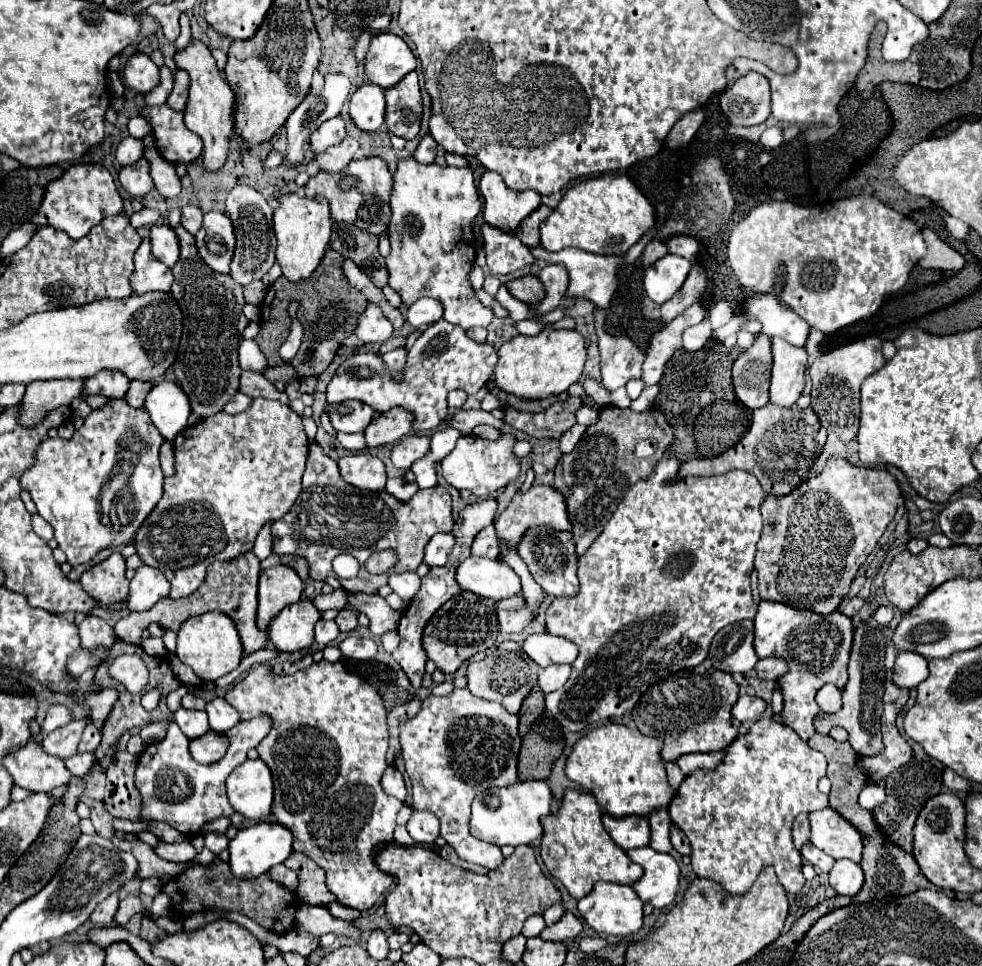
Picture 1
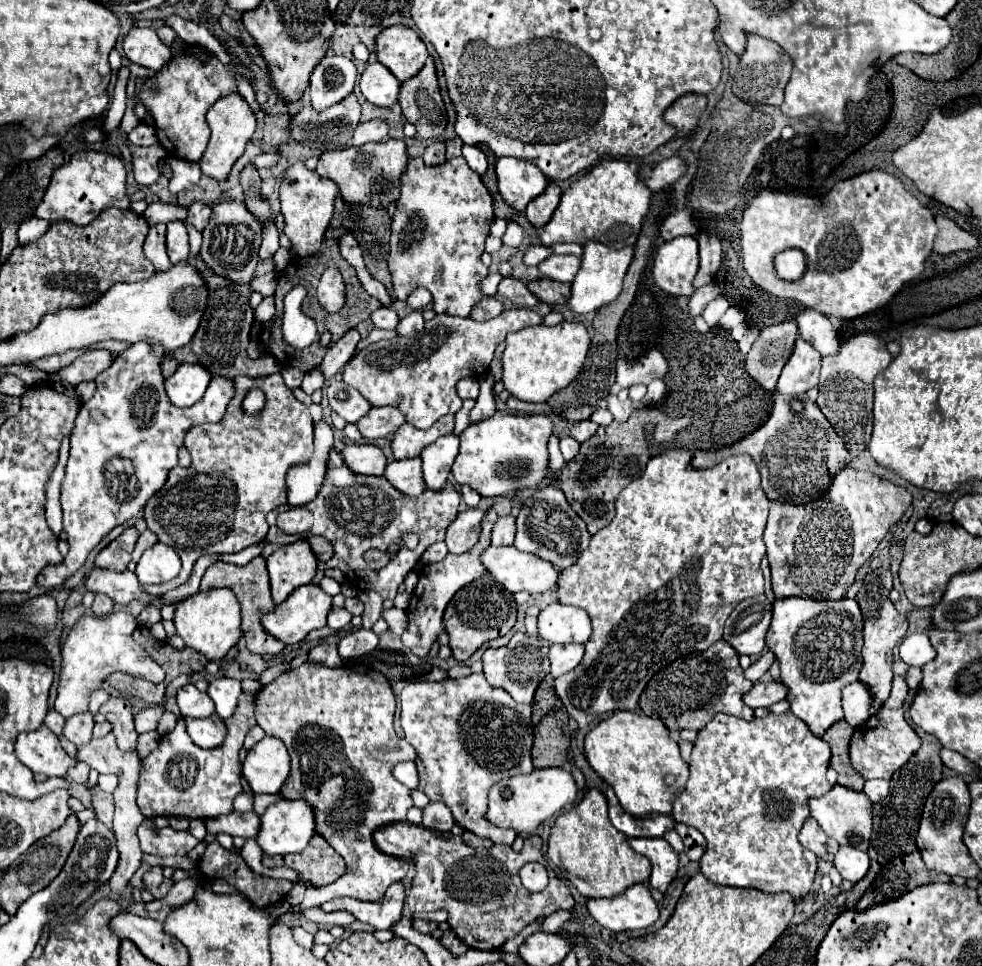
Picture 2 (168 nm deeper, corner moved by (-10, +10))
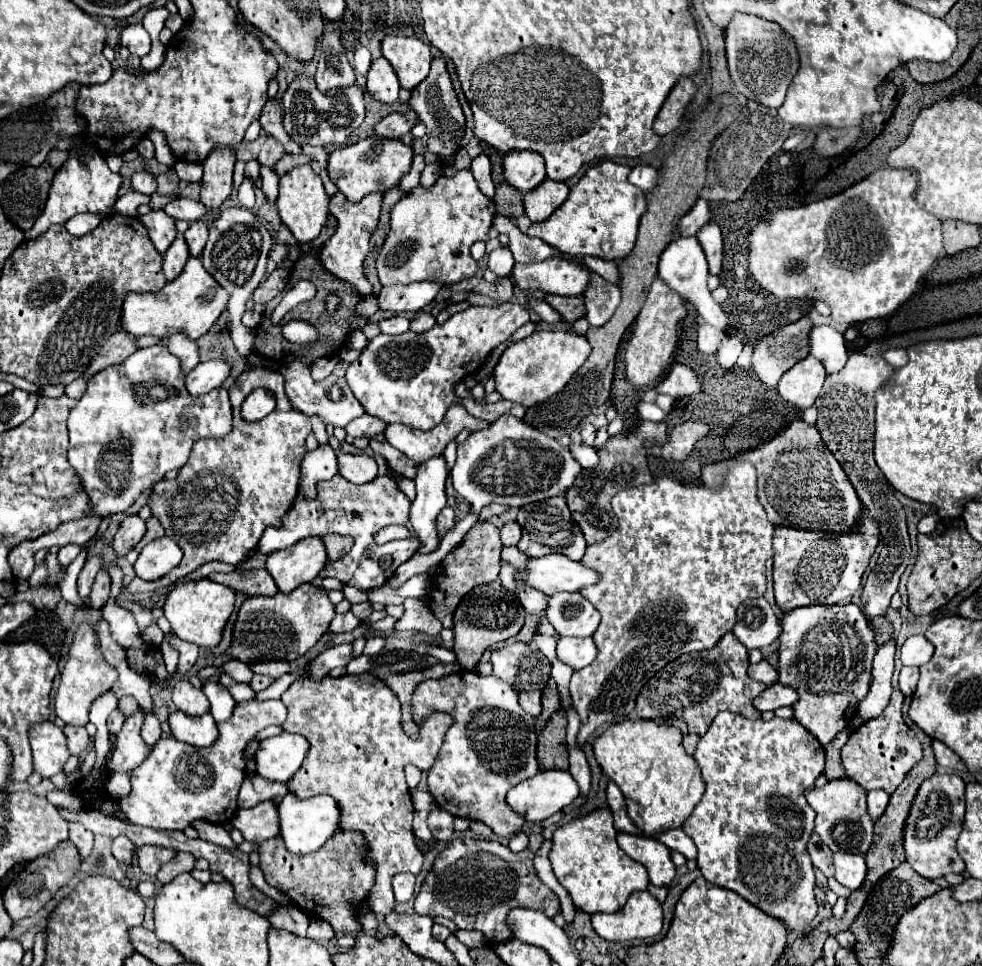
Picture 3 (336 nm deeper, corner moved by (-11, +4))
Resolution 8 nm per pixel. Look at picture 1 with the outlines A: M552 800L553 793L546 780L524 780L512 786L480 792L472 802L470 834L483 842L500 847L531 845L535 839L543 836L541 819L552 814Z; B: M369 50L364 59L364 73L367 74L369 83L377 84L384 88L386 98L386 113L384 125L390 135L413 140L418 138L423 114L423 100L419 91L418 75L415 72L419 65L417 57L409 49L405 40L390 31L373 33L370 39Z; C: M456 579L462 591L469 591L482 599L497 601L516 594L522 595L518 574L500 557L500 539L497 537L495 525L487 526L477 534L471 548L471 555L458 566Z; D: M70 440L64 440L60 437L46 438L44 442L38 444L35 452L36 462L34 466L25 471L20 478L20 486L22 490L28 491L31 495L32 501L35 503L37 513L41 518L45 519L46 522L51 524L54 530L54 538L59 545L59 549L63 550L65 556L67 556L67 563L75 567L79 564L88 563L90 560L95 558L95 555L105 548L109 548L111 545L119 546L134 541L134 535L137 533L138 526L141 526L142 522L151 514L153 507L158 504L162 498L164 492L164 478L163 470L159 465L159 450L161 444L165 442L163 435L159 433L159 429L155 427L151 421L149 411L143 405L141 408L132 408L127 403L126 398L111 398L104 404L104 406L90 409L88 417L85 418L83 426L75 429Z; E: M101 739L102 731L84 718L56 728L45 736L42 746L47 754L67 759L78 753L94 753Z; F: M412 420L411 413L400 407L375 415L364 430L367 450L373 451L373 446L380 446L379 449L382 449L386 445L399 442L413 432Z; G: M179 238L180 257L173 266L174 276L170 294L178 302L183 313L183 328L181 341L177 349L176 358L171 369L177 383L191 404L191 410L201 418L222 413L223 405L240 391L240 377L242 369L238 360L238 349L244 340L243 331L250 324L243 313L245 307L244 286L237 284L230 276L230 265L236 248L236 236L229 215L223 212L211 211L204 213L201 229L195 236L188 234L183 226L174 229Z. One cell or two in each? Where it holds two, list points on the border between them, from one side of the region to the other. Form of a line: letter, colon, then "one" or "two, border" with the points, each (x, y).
A: one
B: two, border (414, 71), (409, 71), (396, 83), (384, 89)
C: two, border (471, 555), (490, 558), (499, 557)
D: one
E: two, border (87, 720), (77, 744), (78, 752)
F: one
G: two, border (194, 236), (197, 254), (202, 260), (214, 271), (229, 275)

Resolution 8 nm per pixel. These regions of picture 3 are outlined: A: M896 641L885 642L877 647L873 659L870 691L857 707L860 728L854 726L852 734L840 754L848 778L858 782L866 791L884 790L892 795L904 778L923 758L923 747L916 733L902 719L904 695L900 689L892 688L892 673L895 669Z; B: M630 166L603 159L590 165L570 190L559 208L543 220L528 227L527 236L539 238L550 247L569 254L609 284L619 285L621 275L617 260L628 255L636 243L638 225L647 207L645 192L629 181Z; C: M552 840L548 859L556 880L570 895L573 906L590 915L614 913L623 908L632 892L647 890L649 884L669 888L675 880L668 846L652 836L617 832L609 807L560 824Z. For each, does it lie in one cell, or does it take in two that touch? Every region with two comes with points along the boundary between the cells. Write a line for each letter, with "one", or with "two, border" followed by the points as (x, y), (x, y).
A: two, border (893, 690), (884, 709), (875, 718), (860, 722)
B: two, border (580, 258), (585, 255), (594, 255), (616, 261)
C: two, border (618, 832), (615, 835), (617, 845), (645, 868), (651, 883)

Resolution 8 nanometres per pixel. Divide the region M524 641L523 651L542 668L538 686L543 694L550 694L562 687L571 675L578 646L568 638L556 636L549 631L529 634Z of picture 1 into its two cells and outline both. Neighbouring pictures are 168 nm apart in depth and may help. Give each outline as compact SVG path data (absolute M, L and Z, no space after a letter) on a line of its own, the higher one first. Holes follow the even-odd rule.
M549 631L529 634L524 641L523 651L542 669L553 664L572 665L578 655L574 642Z
M553 664L543 668L538 676L538 686L543 694L550 694L562 687L571 675L571 670L572 665L569 664Z

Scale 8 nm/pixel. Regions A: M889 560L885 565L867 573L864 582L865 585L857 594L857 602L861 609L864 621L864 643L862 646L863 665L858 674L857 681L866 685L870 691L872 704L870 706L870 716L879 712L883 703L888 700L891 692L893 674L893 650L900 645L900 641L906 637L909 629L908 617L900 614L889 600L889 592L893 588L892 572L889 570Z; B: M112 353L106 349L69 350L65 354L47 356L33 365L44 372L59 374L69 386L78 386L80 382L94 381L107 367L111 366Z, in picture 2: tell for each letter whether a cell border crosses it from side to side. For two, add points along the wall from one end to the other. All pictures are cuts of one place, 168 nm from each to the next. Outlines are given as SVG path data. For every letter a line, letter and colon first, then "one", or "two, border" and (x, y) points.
A: one
B: two, border (86, 350), (63, 365), (56, 372)

